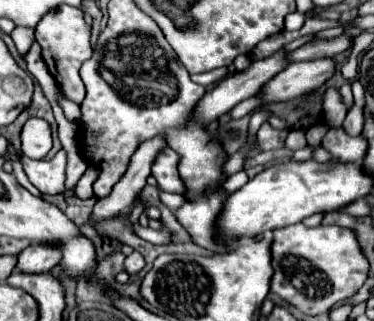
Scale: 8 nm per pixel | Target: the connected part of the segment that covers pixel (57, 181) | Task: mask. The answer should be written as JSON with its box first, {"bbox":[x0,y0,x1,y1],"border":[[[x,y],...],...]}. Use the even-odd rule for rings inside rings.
{"bbox":[16,150,66,194],"border":[[[58,150],[52,160],[32,160],[24,154],[16,154],[24,166],[26,176],[42,194],[62,194],[64,192],[64,172],[66,172],[66,152]]]}

